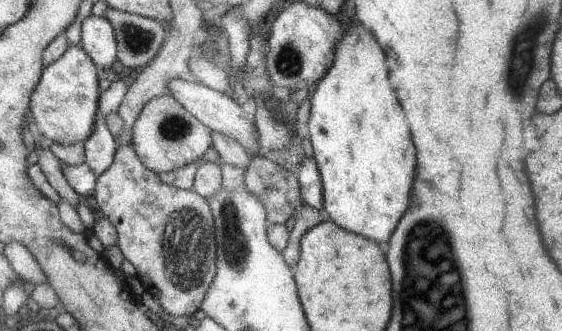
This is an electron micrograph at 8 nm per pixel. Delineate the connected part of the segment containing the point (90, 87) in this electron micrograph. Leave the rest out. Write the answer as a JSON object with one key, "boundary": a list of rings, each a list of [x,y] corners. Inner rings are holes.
{"boundary":[[[69,43],[67,50],[55,62],[42,70],[38,82],[28,99],[29,119],[35,124],[40,136],[51,143],[57,145],[83,143],[93,131],[98,99],[97,70],[95,70],[94,64],[79,44],[74,46]]]}

